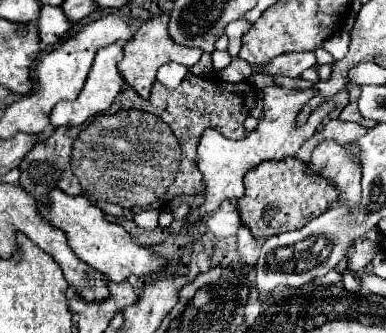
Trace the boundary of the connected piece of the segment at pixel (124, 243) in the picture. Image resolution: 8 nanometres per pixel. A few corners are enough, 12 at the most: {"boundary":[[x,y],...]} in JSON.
{"boundary":[[52,191],[38,213],[84,263],[120,283],[166,265],[84,195]]}

